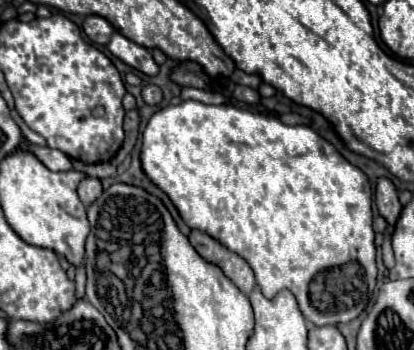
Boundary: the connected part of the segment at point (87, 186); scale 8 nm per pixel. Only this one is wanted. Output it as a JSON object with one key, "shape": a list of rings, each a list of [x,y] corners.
{"shape":[[[86,177],[80,181],[78,185],[78,195],[82,199],[84,205],[90,205],[90,201],[94,201],[94,197],[98,197],[98,193],[102,193],[102,185],[98,179],[92,179],[92,177]]]}

